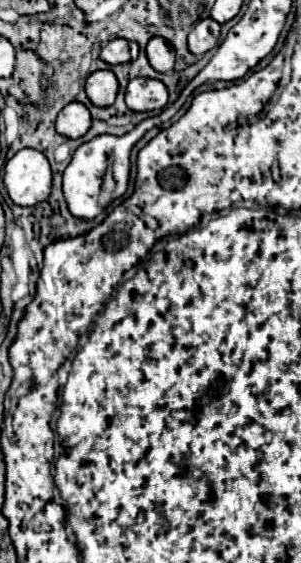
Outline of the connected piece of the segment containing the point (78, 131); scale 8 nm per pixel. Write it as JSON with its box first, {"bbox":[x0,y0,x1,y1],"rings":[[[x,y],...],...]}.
{"bbox":[57,102,91,138],"rings":[[[81,102],[67,104],[57,116],[57,132],[65,138],[81,138],[91,128],[91,114]]]}

